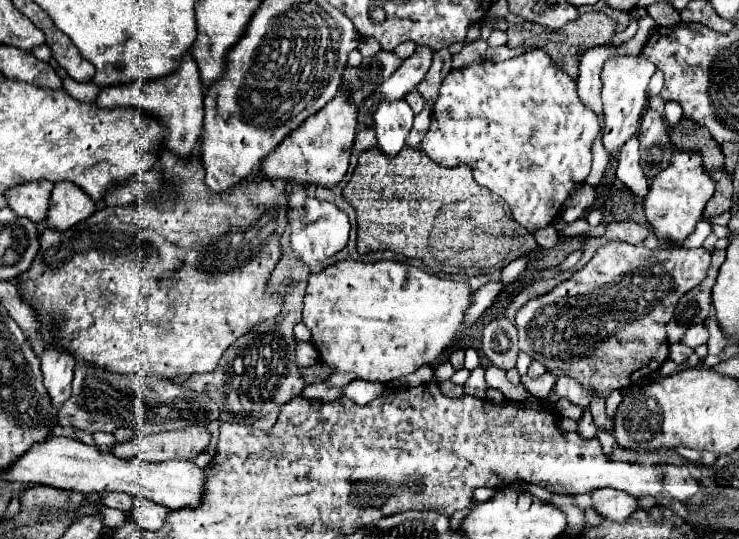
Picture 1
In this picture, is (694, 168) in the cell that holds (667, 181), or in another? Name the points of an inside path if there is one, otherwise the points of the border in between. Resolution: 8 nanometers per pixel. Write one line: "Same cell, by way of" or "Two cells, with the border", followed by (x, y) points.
Same cell, by way of (680, 183)

